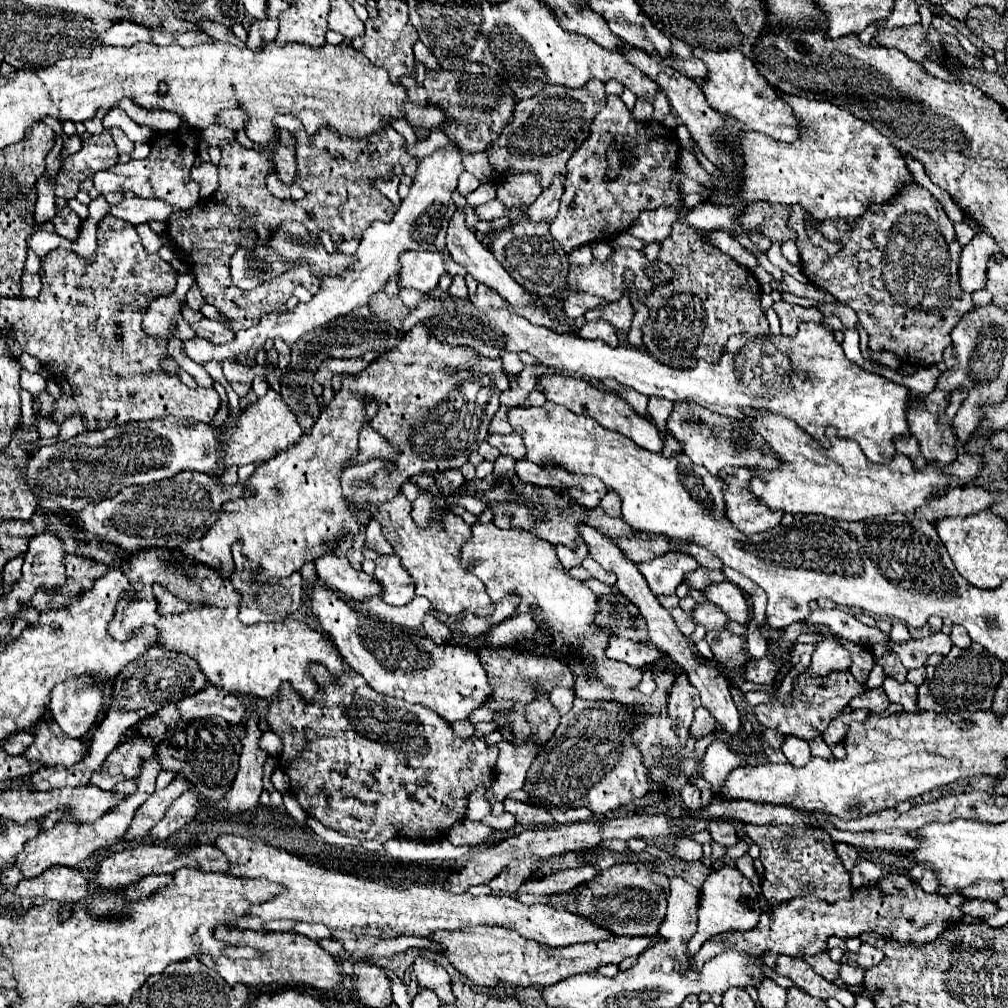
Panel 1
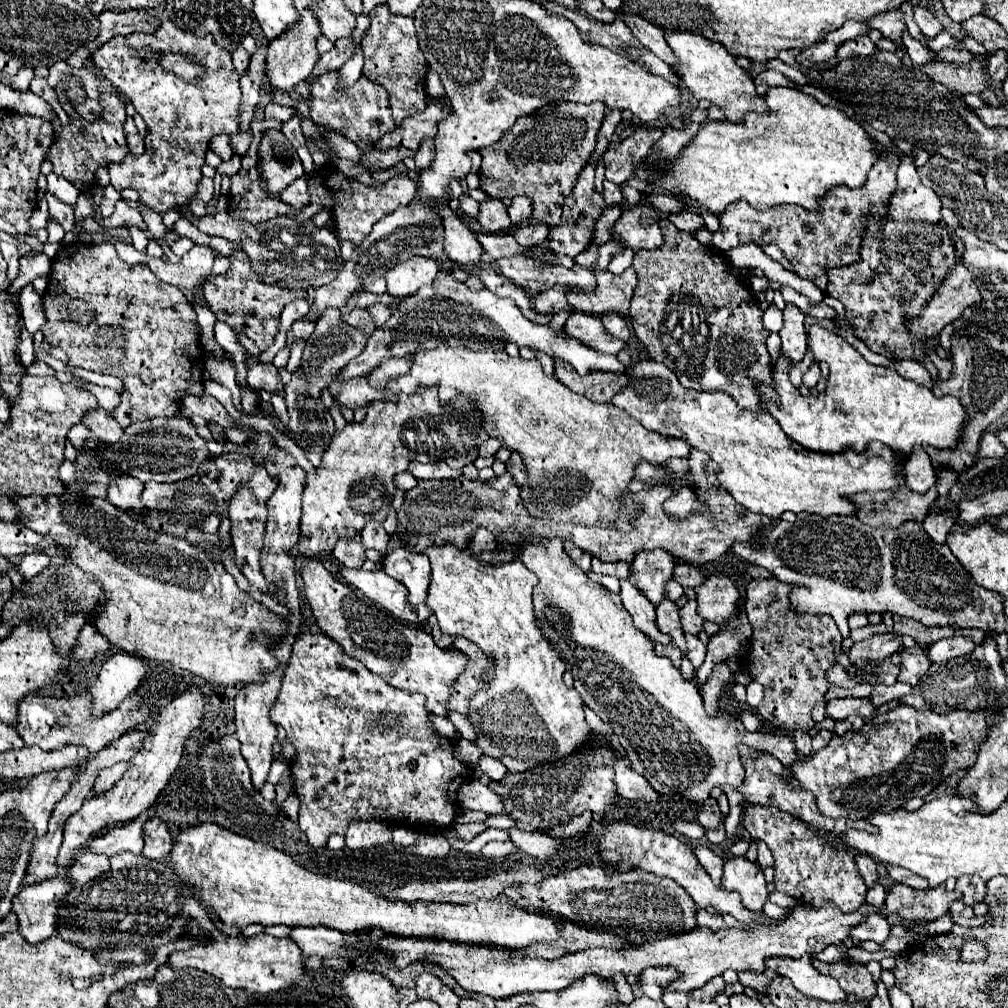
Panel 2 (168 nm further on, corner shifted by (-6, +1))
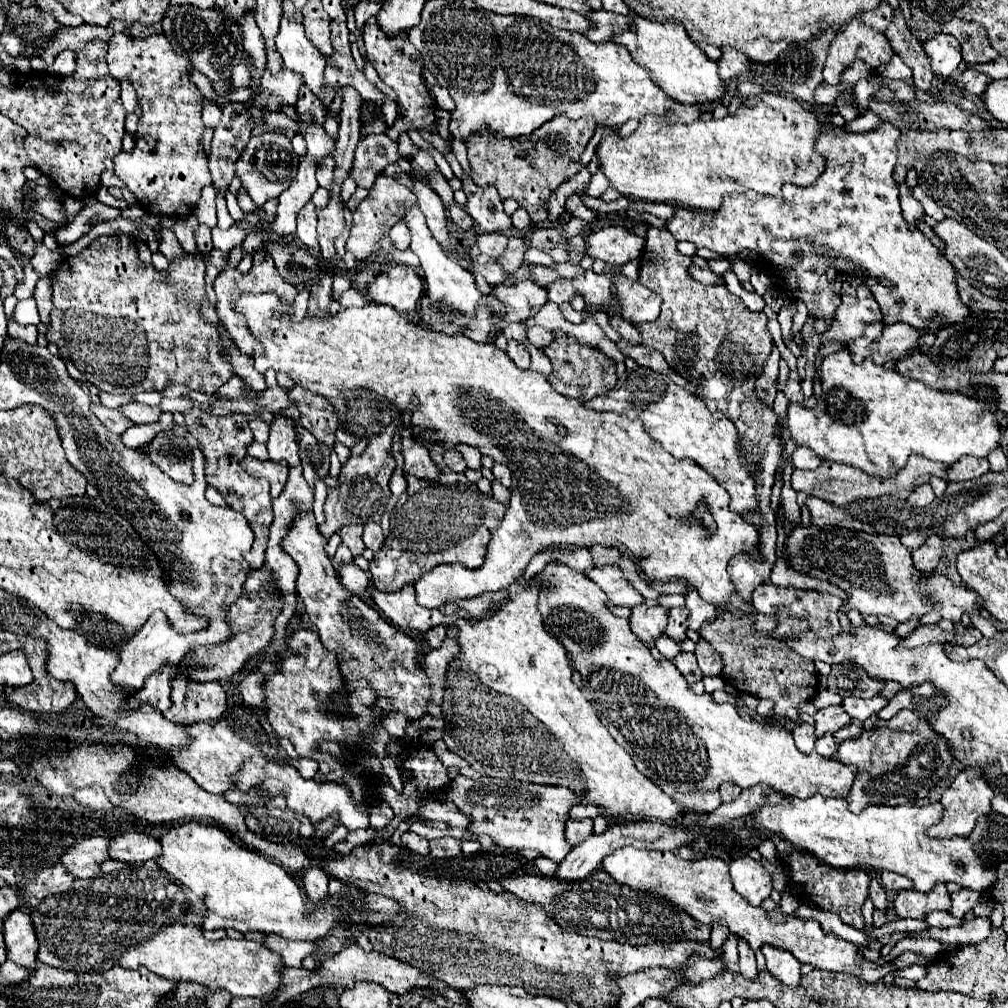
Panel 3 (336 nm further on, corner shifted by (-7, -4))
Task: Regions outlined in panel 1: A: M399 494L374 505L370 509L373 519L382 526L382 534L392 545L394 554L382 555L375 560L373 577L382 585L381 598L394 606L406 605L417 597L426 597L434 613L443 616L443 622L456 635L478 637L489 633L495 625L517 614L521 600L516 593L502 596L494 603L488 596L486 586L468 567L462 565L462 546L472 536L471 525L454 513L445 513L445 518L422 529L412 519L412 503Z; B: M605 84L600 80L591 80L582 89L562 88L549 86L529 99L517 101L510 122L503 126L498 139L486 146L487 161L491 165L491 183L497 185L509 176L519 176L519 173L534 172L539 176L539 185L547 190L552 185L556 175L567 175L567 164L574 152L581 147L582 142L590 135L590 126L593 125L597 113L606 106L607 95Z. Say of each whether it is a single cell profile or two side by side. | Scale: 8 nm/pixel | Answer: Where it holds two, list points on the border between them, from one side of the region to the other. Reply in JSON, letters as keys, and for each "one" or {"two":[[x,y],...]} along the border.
{"A":{"two":[[394,554],[400,559],[400,563],[413,579],[413,592],[415,595]]},"B":"one"}

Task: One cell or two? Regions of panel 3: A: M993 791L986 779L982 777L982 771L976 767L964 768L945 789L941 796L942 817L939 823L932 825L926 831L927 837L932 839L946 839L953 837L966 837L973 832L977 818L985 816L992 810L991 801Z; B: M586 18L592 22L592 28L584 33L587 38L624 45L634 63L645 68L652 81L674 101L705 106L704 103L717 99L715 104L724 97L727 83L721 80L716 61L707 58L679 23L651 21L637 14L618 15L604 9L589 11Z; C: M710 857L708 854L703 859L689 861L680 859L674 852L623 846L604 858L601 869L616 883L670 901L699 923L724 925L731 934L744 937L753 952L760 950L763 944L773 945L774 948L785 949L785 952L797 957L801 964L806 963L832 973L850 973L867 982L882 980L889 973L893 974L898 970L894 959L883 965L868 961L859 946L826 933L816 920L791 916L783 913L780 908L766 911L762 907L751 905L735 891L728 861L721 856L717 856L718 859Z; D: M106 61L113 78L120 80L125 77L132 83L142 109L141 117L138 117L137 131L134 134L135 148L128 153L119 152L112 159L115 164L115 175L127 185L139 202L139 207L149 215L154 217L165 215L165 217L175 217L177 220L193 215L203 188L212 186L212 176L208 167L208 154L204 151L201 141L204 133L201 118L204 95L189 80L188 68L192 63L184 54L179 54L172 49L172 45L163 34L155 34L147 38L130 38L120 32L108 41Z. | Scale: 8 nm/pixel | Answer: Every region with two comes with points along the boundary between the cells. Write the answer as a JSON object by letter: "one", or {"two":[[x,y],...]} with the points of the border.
{"A":"one","B":{"two":[[632,14],[630,27],[616,32],[611,40]]},"C":"one","D":"one"}

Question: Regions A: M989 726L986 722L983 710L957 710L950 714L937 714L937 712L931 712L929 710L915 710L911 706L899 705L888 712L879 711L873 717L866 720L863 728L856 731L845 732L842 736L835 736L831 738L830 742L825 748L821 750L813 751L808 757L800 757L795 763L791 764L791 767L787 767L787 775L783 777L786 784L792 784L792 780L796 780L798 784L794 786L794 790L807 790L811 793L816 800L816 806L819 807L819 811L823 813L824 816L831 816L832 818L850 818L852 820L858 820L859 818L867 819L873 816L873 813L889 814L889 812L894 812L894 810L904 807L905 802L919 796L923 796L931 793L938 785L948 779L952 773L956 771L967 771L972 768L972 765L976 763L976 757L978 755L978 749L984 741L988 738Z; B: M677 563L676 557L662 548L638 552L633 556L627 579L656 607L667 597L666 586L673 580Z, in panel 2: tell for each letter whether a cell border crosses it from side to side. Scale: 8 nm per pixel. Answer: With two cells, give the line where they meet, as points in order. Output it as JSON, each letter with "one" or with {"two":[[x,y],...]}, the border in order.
{"A":"one","B":"one"}

